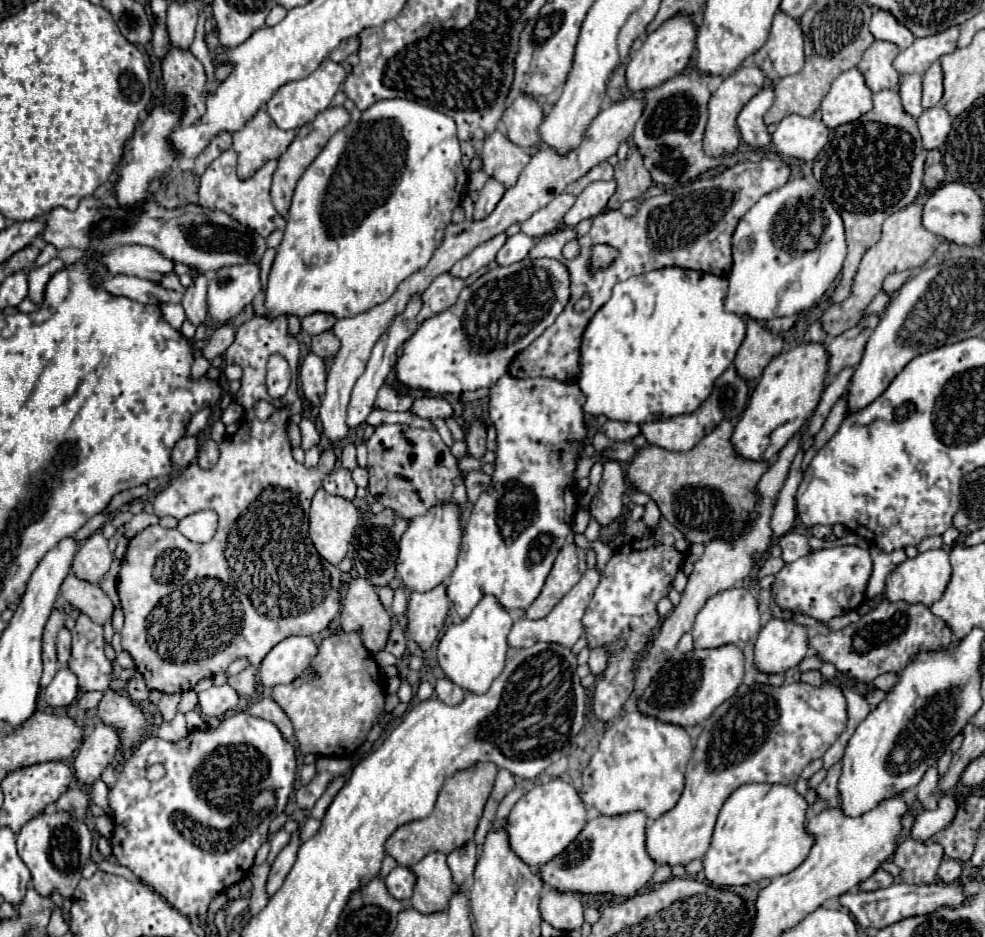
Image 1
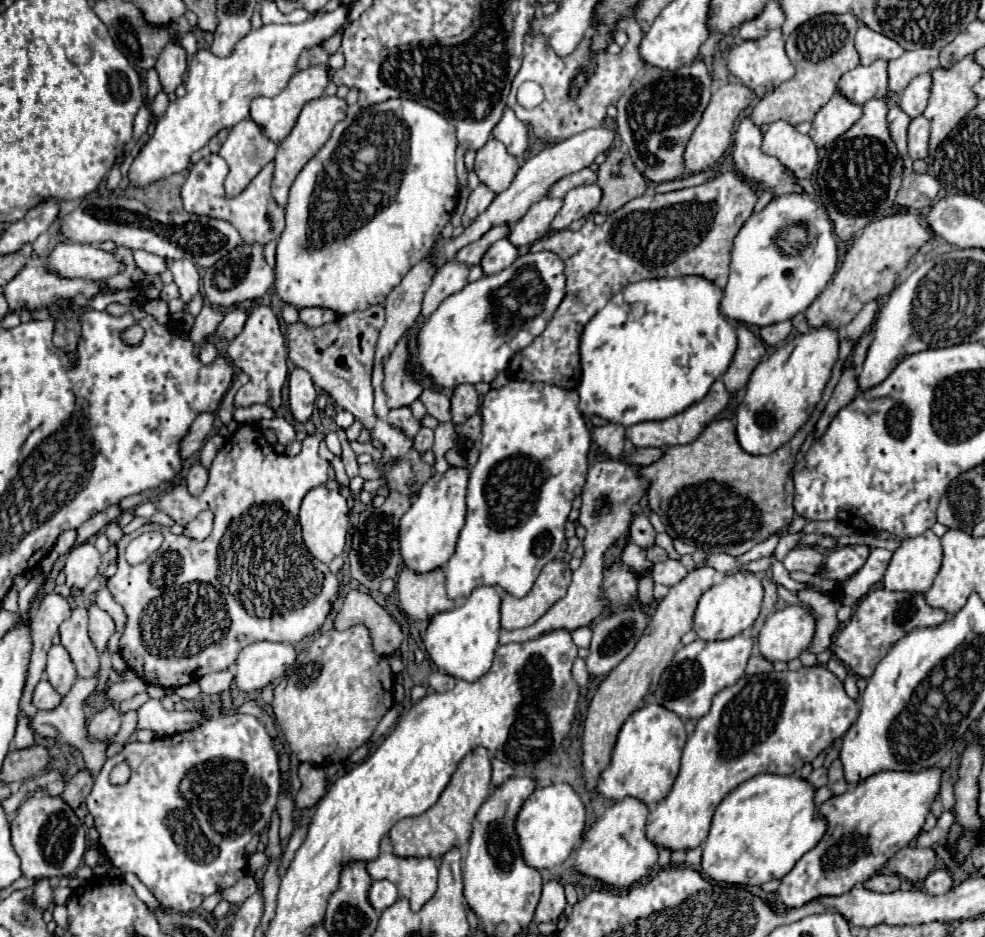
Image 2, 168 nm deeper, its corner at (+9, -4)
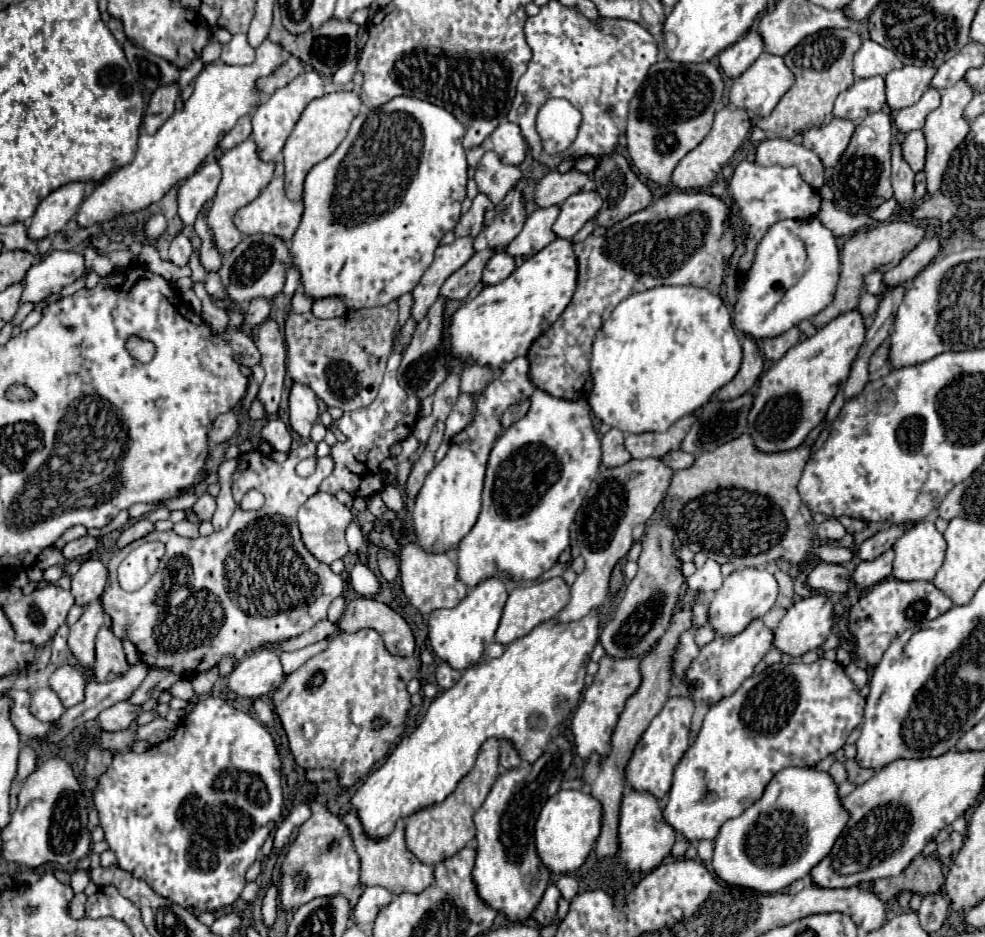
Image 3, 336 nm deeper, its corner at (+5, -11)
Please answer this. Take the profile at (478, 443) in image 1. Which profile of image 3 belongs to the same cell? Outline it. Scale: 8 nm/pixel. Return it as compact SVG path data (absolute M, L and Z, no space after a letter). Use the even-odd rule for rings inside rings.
M466 365L466 369L462 371L462 381L460 381L460 391L468 393L468 395L478 395L480 391L484 391L484 387L488 385L488 381L492 379L494 371L490 367L482 367L482 365Z

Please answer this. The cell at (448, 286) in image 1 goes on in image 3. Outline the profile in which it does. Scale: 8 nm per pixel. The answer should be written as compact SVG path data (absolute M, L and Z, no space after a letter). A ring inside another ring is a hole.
M484 249L480 253L474 253L474 257L462 265L456 273L452 273L442 289L440 289L440 297L444 299L454 299L454 301L462 301L468 297L468 293L472 291L472 287L482 279L482 269L486 265L486 261L494 255L492 249Z

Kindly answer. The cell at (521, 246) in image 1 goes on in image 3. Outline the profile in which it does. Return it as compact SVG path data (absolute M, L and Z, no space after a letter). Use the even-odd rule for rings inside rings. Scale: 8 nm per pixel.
M498 251L492 255L492 259L486 263L486 269L484 269L484 285L496 285L504 279L508 279L508 275L516 269L516 263L514 259L506 253L506 251Z

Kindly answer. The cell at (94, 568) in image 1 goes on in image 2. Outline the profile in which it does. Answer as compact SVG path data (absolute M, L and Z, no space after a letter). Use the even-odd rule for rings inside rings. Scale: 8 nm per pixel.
M86 542L72 548L64 566L66 586L82 590L98 574L100 562L100 552L94 548L94 544Z

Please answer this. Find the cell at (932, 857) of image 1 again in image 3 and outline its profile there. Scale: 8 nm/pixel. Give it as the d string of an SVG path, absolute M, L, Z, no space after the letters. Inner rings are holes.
M918 855L900 875L880 879L874 883L874 891L880 895L880 899L888 901L896 897L900 891L912 891L918 895L930 895L940 891L944 885L944 871L936 857L924 857Z

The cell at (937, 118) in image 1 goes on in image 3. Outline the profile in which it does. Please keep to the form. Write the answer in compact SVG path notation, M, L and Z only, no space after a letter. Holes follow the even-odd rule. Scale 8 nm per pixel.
M920 129L910 131L906 135L906 139L904 139L902 151L904 151L904 159L910 163L912 171L922 171L924 169L924 157L926 157L926 137L924 137L924 131L920 131Z

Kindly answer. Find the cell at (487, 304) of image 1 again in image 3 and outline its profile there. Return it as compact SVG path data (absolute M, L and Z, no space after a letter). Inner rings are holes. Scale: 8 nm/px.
M556 239L534 257L526 259L506 281L484 287L478 297L466 299L448 325L450 355L462 363L476 359L498 371L504 363L524 357L530 345L562 315L576 289L576 255L572 241Z

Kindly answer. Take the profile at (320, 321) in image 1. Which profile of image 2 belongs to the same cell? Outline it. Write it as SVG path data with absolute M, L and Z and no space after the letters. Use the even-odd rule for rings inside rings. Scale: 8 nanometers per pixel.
M302 308L300 310L300 320L306 324L306 326L310 326L310 328L314 328L314 326L322 326L322 324L326 324L326 322L332 322L332 320L336 320L336 314L332 312L332 310L328 310L328 308Z

